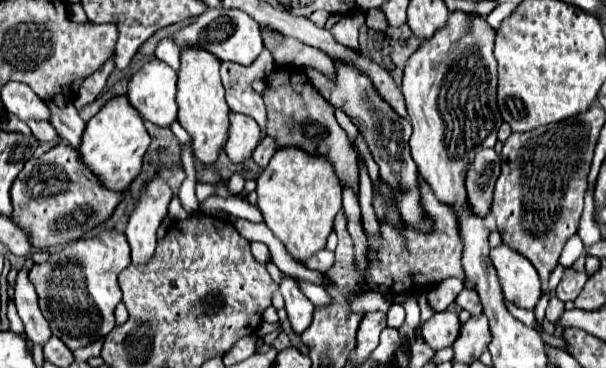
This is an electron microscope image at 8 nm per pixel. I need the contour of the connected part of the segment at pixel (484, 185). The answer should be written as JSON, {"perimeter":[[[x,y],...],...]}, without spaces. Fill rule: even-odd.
{"perimeter":[[[484,148],[476,154],[476,160],[472,162],[468,174],[466,174],[466,188],[468,198],[472,204],[474,214],[486,216],[492,202],[492,190],[500,174],[500,154],[494,148]]]}

